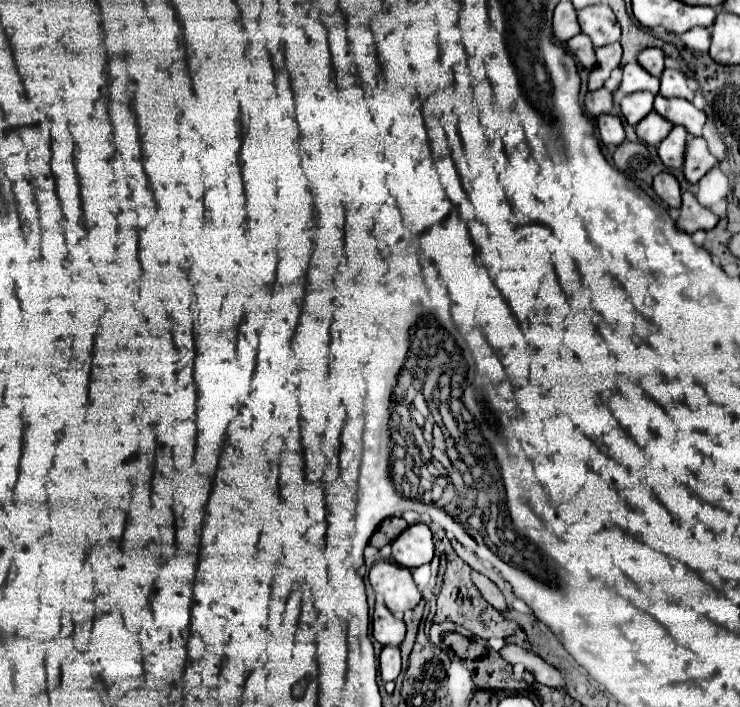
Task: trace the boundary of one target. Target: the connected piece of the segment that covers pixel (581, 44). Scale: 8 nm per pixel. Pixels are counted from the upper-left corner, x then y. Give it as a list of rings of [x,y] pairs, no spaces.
[[[578,34],[574,36],[572,40],[566,42],[570,52],[582,62],[584,68],[592,68],[596,64],[596,56],[594,56],[594,46],[592,46],[592,40],[586,36],[586,34]]]

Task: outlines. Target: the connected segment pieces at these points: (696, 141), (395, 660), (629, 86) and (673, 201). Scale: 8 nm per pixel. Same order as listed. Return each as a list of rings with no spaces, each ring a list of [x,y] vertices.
[[[690,138],[684,158],[684,176],[690,184],[696,184],[712,166],[716,166],[716,158],[708,150],[708,142],[704,138]]]
[[[384,646],[378,662],[380,662],[380,676],[382,676],[382,680],[384,682],[396,680],[396,676],[400,674],[400,648]]]
[[[628,62],[622,70],[624,70],[624,76],[622,76],[620,88],[626,94],[638,92],[638,90],[648,90],[652,94],[658,94],[658,90],[660,90],[660,78],[650,76],[638,62]]]
[[[660,172],[654,178],[654,192],[672,208],[680,208],[680,186],[670,172]]]

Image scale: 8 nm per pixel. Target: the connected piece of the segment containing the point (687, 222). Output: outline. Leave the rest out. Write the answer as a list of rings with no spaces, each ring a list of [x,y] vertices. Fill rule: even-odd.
[[[692,192],[682,194],[682,208],[678,218],[678,228],[692,234],[696,230],[712,230],[718,224],[718,216],[712,214],[708,208],[704,208]]]

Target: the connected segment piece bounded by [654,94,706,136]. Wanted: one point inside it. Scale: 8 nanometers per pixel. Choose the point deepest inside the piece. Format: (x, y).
(679, 111)

